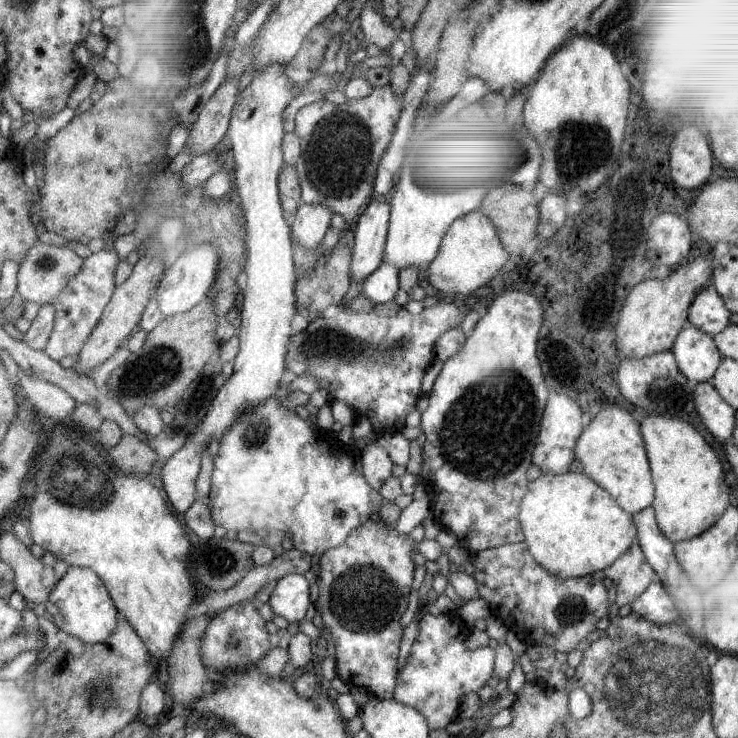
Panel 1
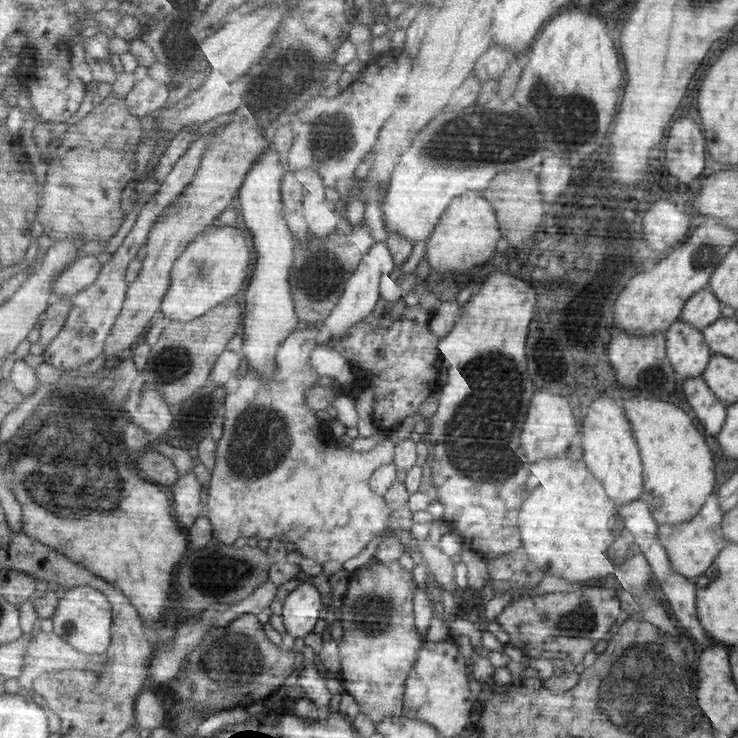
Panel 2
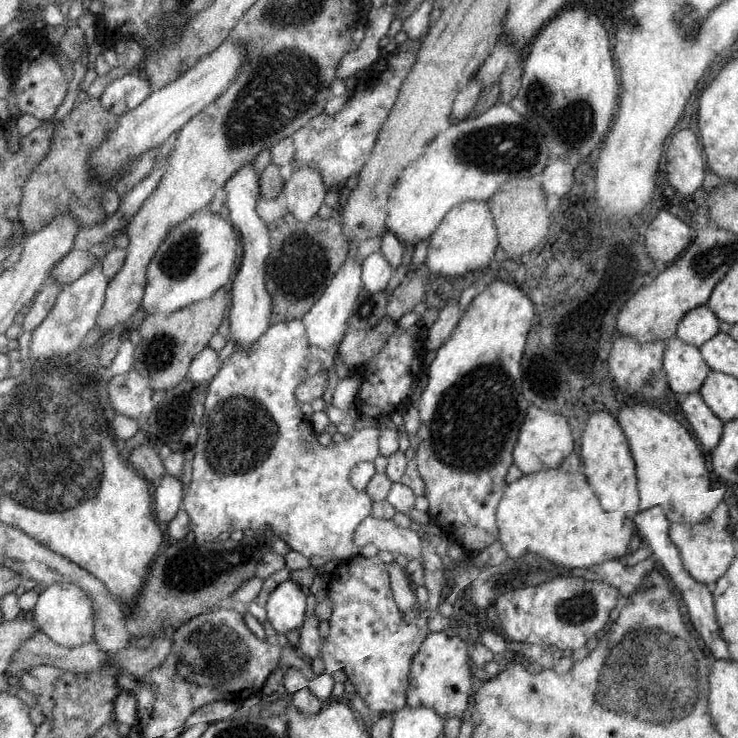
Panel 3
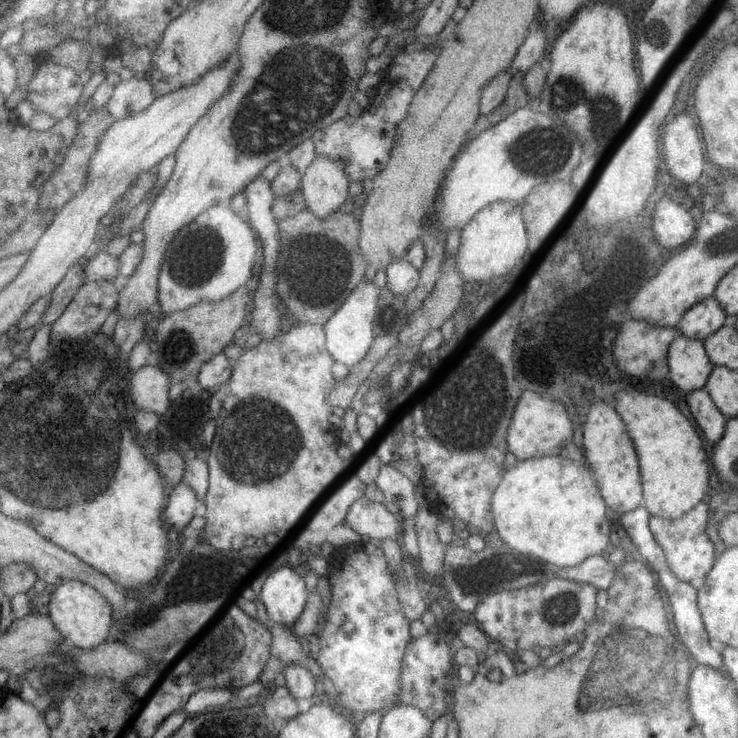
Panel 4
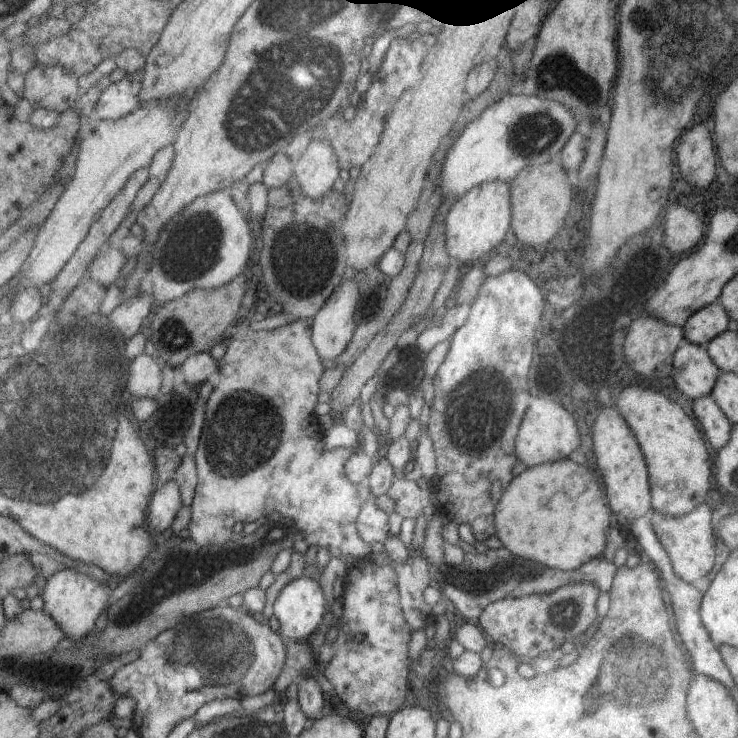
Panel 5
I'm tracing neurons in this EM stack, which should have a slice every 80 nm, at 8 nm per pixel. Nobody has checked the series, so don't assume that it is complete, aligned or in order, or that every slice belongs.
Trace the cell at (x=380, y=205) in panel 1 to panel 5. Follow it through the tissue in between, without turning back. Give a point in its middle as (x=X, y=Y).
(x=334, y=325)

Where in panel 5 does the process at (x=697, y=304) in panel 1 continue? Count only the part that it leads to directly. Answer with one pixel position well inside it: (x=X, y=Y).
(x=710, y=321)

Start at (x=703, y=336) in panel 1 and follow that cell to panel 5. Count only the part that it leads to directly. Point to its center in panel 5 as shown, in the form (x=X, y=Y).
(x=694, y=374)

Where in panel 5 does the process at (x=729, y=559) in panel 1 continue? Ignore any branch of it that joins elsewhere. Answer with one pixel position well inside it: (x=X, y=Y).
(x=688, y=540)

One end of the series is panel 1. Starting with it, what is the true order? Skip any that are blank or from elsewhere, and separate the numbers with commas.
1, 2, 3, 4, 5

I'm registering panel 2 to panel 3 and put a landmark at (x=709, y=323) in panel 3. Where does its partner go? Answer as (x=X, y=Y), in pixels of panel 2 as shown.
(x=711, y=309)

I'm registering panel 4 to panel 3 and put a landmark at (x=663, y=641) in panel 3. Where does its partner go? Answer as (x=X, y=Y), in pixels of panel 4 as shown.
(x=649, y=641)

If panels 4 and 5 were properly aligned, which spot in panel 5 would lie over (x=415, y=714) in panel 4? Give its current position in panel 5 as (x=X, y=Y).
(x=419, y=718)

